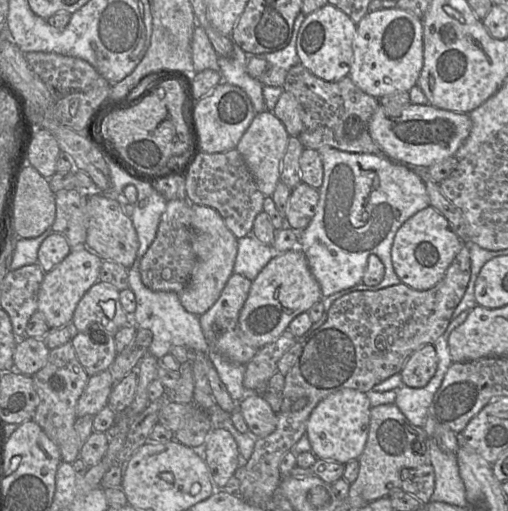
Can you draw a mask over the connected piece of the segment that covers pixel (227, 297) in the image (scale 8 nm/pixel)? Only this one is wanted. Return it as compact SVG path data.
M233 273L216 303L199 317L203 334L209 345L228 360L243 365L246 365L259 350L250 343L239 325L239 315L248 298L251 285L252 281L248 278Z

